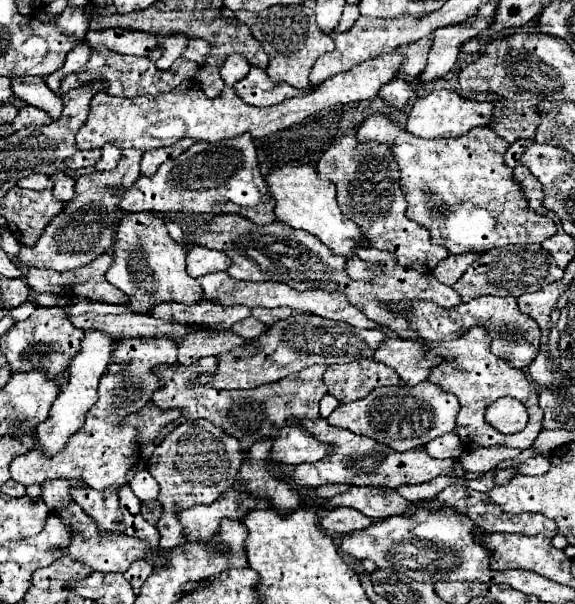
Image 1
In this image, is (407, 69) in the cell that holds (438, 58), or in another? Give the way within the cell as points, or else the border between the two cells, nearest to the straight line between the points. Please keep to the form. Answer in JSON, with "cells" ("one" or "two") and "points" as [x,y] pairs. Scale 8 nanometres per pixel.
{"cells":"two","points":[[416,81],[417,77],[420,77],[420,74],[422,74],[424,68],[426,67],[432,37]]}

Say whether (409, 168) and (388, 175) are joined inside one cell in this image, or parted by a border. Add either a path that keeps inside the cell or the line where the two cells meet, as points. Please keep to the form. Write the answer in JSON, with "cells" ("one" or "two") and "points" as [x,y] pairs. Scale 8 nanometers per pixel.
{"cells":"two","points":[[355,132],[357,141],[360,144],[379,142],[389,146],[401,174],[399,183],[408,201],[407,215],[414,222],[418,223]]}

